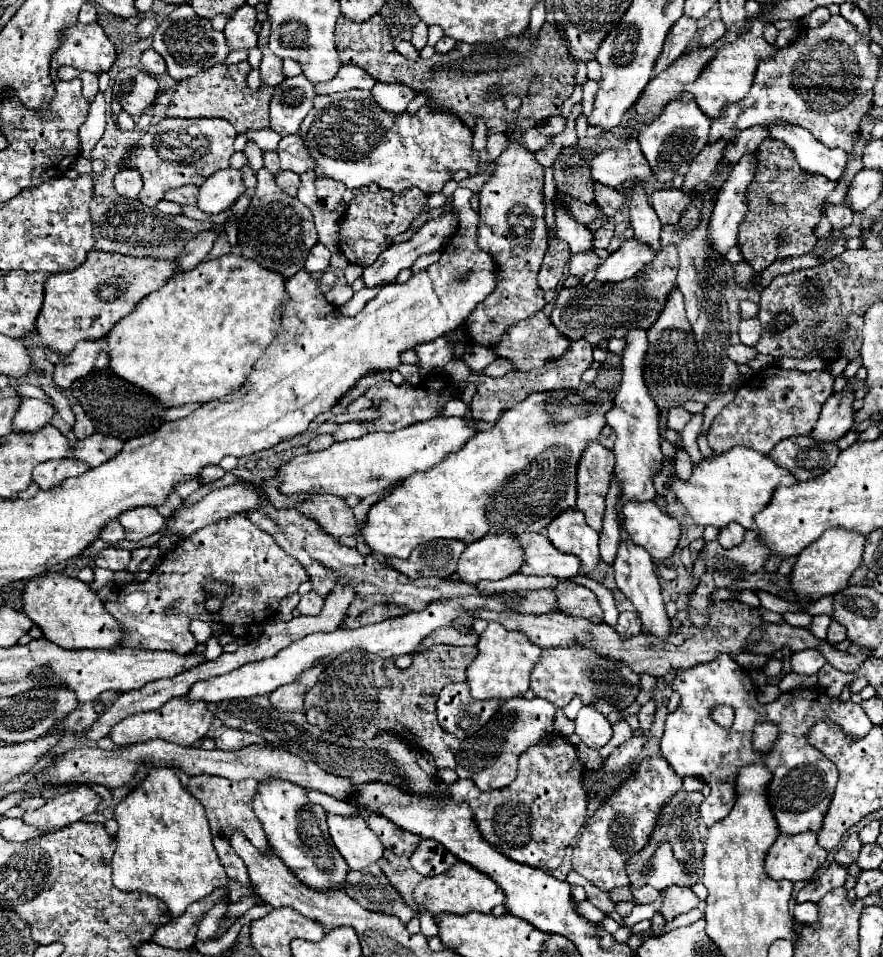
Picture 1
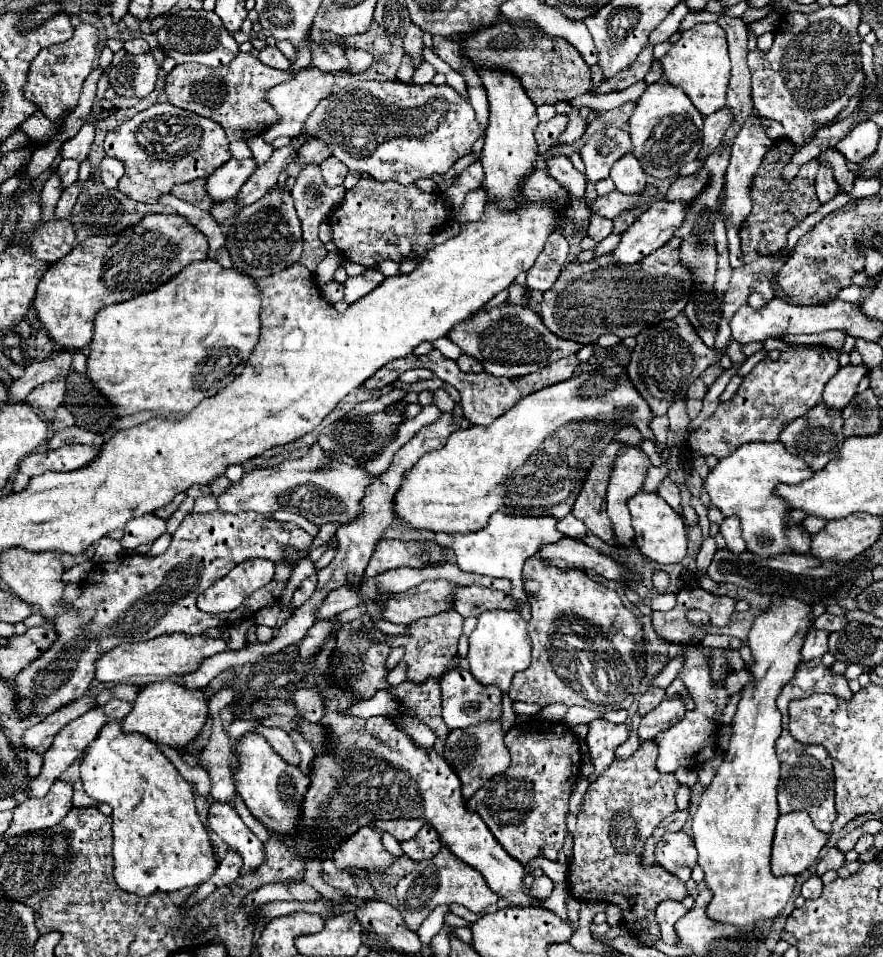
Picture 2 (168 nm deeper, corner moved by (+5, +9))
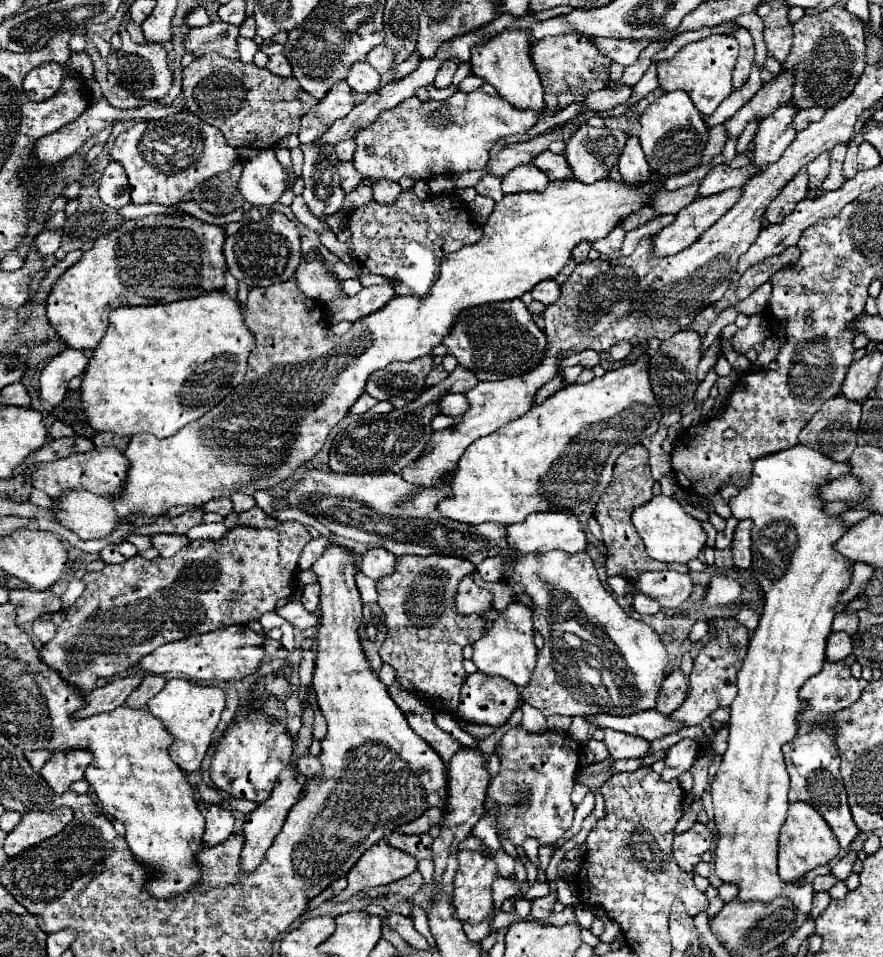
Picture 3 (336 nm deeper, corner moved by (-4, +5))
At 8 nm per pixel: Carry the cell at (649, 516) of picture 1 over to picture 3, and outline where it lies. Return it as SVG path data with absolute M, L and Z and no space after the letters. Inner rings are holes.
M656 495L648 503L640 505L632 513L632 523L638 529L646 551L652 559L662 563L688 563L698 557L706 543L706 531L700 527L700 521L690 517L674 497Z

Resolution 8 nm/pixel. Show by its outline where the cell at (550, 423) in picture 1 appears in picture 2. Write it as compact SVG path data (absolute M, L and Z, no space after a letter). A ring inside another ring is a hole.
M601 367L601 369L593 369L591 373L583 373L579 377L571 377L567 381L561 381L561 383L555 383L551 387L545 387L541 391L535 391L535 395L527 395L527 399L521 399L519 405L513 407L513 411L507 411L505 415L501 415L501 419L495 419L491 425L483 427L483 425L473 425L469 429L463 429L463 431L455 431L443 449L439 451L433 451L433 453L427 453L407 475L405 475L405 481L403 481L403 487L399 489L397 497L395 497L395 513L397 513L397 519L401 519L403 523L407 523L409 527L413 529L429 529L429 531L443 531L443 533L473 533L473 531L479 531L483 529L487 523L489 523L489 517L497 511L501 513L515 513L515 515L555 515L557 519L563 519L565 515L571 513L573 509L573 503L575 499L579 497L581 493L581 487L585 483L585 477L587 477L587 471L591 469L595 457L599 457L605 447L613 441L615 433L621 429L621 427L649 427L653 419L653 413L647 405L647 401L637 393L637 389L633 387L631 379L627 377L627 371L625 367Z

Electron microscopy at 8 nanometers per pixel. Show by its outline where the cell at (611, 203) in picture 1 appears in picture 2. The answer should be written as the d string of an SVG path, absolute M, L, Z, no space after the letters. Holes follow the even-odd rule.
M557 155L557 157L547 159L545 161L545 169L547 169L547 173L555 181L559 181L569 191L569 195L573 195L573 197L583 197L585 195L585 183L587 183L587 179L585 179L583 173L579 173L571 165L571 161L567 157Z

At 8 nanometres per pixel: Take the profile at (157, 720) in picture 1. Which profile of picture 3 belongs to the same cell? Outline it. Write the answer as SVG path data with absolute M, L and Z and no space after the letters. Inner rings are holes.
M182 677L170 679L164 685L164 689L158 695L154 695L148 703L148 711L154 717L158 717L162 725L168 729L168 733L174 737L174 743L170 745L170 757L184 771L196 771L200 767L212 741L212 733L220 721L222 709L224 691L220 687L202 687Z

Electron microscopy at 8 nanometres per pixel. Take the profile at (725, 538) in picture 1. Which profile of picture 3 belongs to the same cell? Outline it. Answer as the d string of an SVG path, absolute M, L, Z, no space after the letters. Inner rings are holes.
M740 521L736 531L734 531L734 541L732 541L732 555L734 555L734 565L748 569L752 559L750 559L750 529L752 523Z

